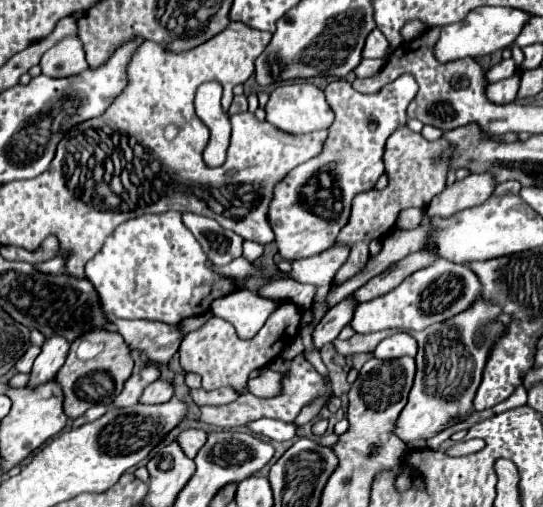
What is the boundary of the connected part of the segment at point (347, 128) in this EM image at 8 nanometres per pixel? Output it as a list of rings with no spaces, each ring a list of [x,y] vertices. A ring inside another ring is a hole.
[[[401,74],[399,80],[389,82],[385,88],[381,88],[375,94],[361,94],[361,92],[353,90],[349,80],[343,80],[343,78],[333,80],[325,88],[327,102],[331,104],[331,108],[335,112],[335,120],[329,126],[329,136],[323,144],[323,150],[319,156],[293,168],[281,180],[279,188],[275,190],[275,200],[271,202],[271,208],[269,208],[269,222],[271,222],[271,228],[275,232],[275,242],[279,244],[279,254],[285,260],[299,260],[299,258],[315,256],[315,254],[321,254],[333,246],[339,230],[349,220],[353,196],[359,192],[371,190],[375,186],[377,178],[385,172],[385,168],[383,168],[385,142],[397,128],[407,124],[405,110],[407,110],[409,102],[415,98],[417,90],[419,90],[419,86],[411,74]]]

